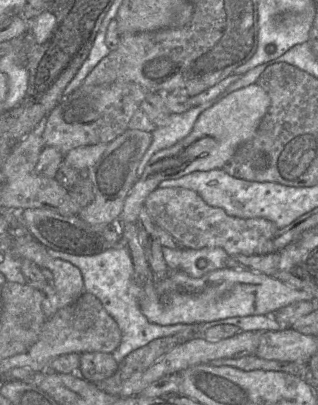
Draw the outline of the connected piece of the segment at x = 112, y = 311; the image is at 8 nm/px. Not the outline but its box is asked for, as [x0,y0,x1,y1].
[50,243,290,364]

